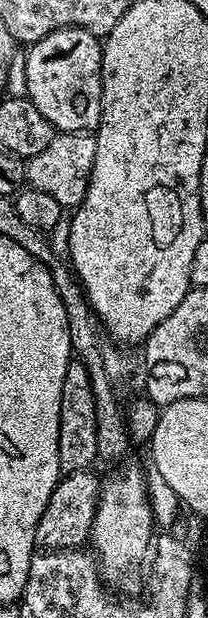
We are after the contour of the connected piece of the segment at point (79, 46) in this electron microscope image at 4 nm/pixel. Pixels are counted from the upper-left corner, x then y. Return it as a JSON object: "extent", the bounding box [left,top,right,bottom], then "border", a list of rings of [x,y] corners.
{"extent":[25,27,102,132],"border":[[[64,27],[28,48],[29,57],[25,63],[25,87],[27,98],[51,121],[58,132],[96,132],[101,124],[101,48],[102,40],[82,27]]]}

